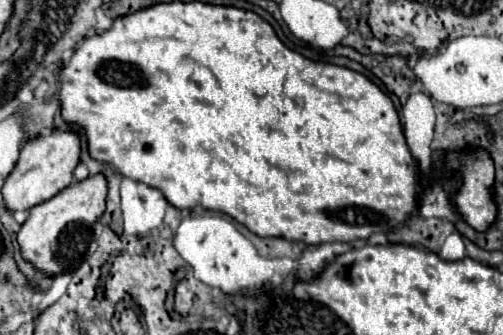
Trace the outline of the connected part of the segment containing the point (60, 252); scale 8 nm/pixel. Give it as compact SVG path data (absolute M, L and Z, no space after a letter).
M95 174L83 182L67 186L51 200L31 208L27 220L17 232L21 258L41 270L45 276L59 276L77 270L87 256L89 244L95 238L93 224L105 212L105 196L107 182L101 174Z

